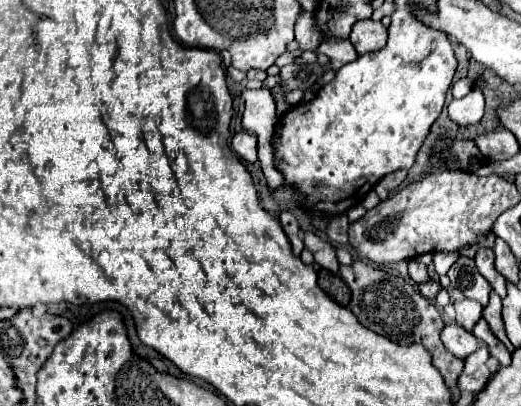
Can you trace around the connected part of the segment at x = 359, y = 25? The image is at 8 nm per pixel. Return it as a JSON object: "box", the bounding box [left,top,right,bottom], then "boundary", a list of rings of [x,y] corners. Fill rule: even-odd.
{"box":[349,20,387,54],"boundary":[[[359,20],[353,24],[349,40],[359,54],[381,50],[387,42],[387,28],[375,20]]]}

